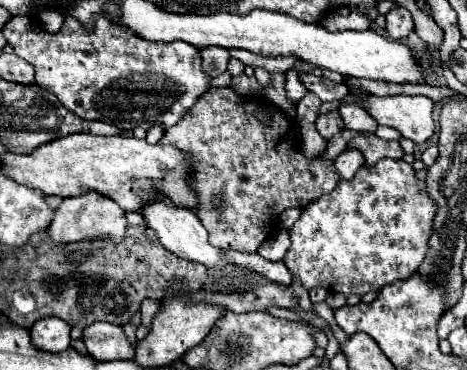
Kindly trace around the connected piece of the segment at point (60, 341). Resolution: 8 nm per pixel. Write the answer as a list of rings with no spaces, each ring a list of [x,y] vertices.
[[[60,317],[38,319],[32,325],[30,335],[32,343],[42,351],[60,353],[70,347],[70,325],[66,325],[66,321],[62,321]]]

